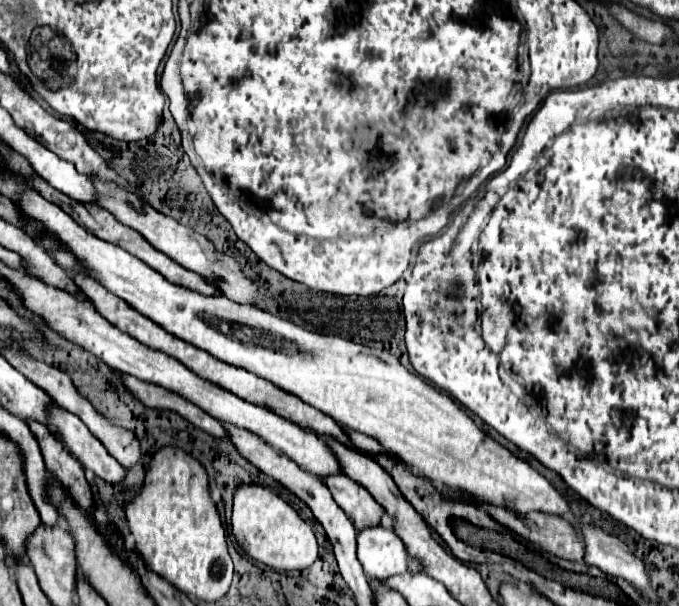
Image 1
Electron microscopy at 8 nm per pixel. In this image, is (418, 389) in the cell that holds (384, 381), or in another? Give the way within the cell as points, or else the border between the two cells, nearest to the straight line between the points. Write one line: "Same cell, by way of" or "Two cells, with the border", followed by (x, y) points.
Same cell, by way of (401, 381)

